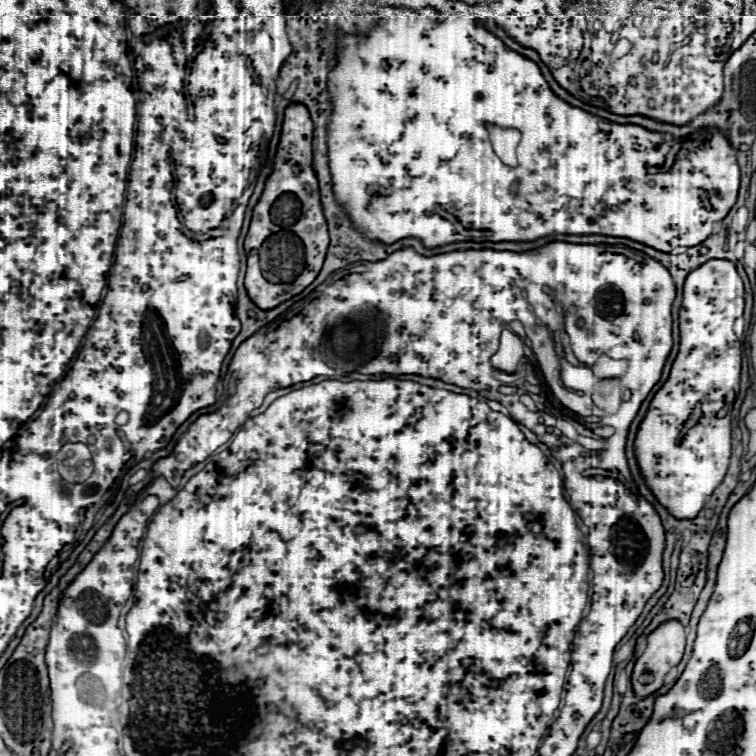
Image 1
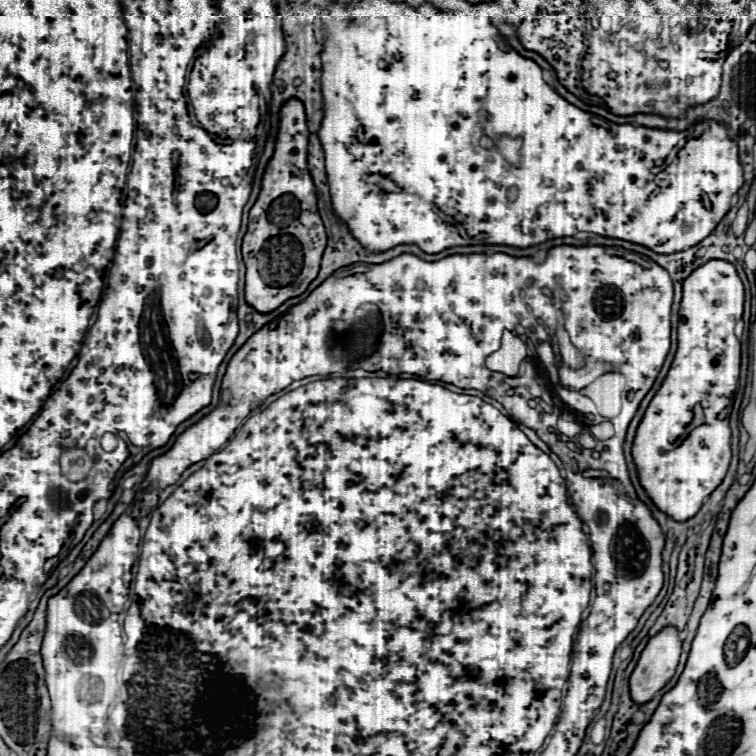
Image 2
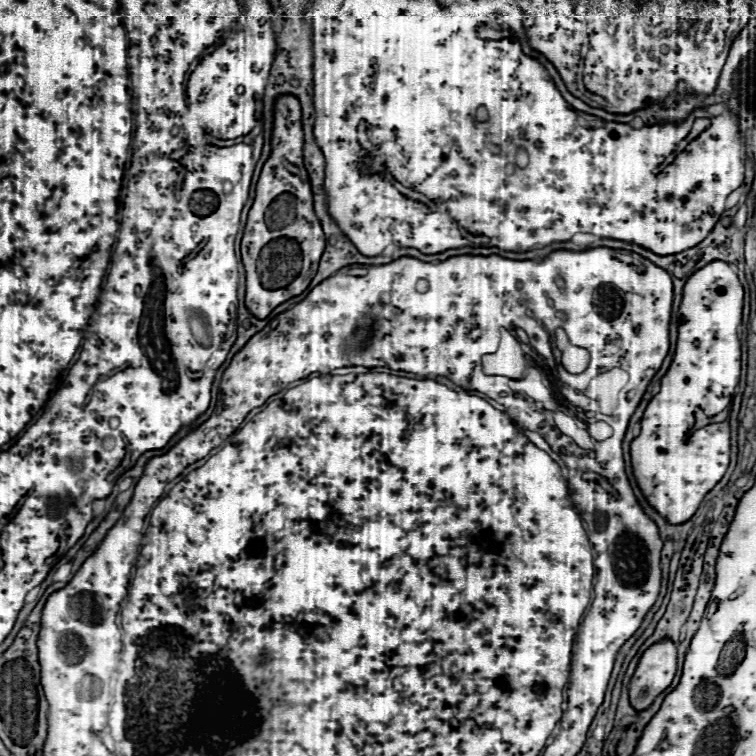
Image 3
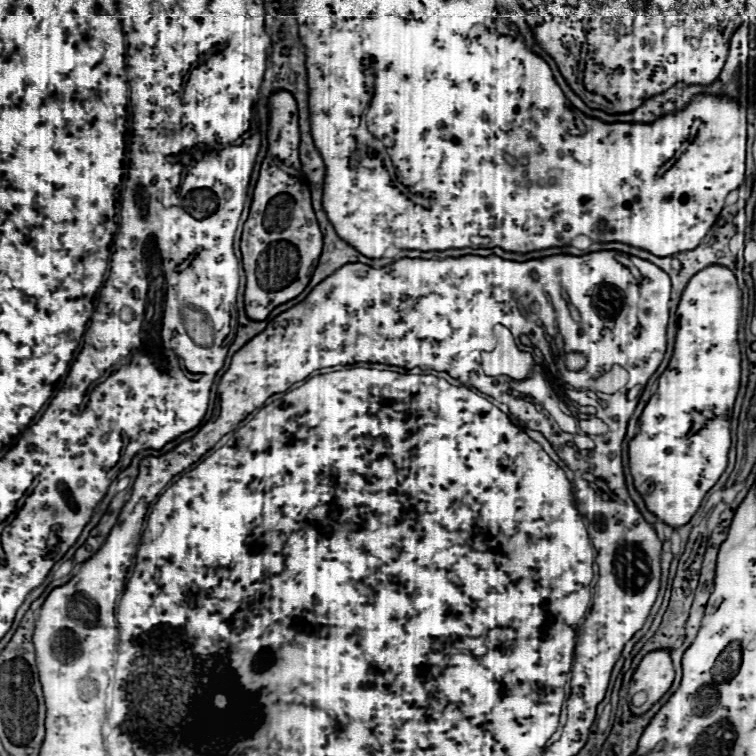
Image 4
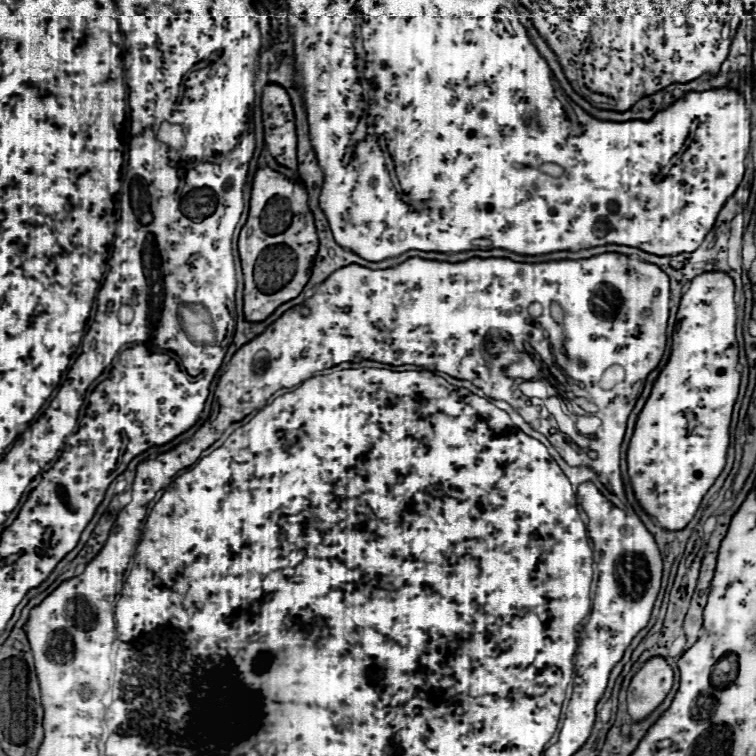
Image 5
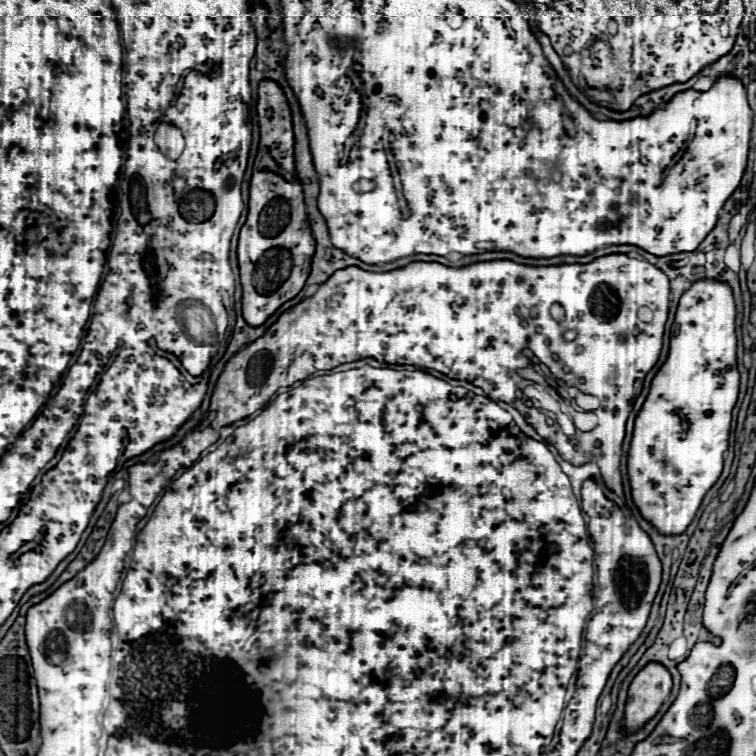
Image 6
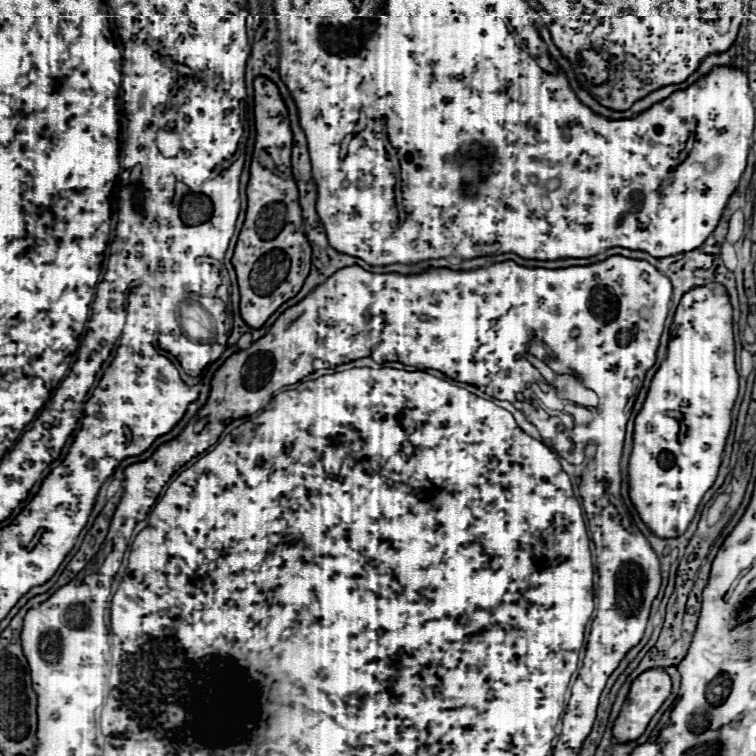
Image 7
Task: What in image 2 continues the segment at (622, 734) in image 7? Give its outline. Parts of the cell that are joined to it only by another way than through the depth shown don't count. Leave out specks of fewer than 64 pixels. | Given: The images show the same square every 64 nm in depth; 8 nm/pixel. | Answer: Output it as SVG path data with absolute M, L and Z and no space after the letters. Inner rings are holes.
M664 628L650 638L630 676L630 696L636 704L646 704L660 692L676 672L682 652L682 638L676 628Z

